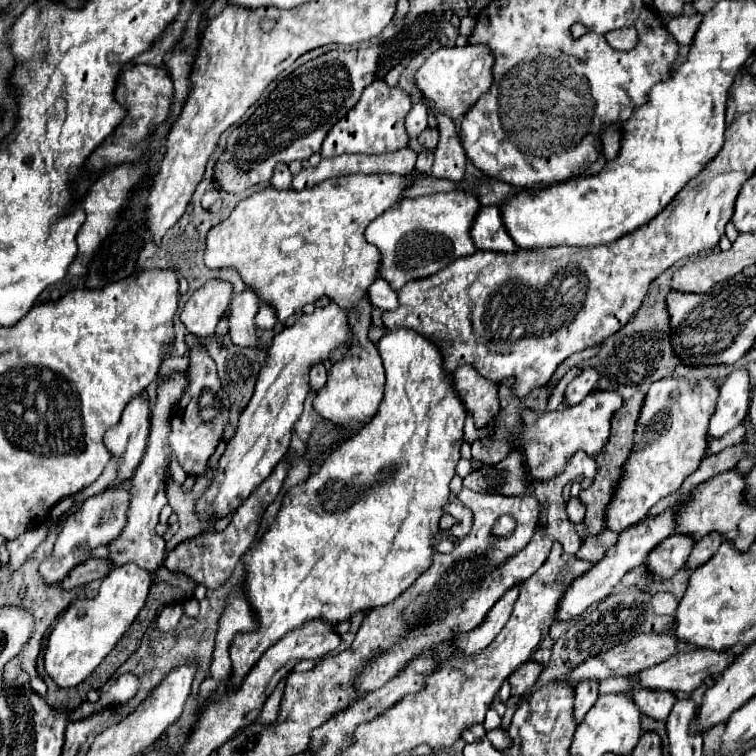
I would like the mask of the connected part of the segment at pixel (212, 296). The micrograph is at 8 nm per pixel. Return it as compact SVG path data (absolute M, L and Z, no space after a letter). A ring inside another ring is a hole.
M210 279L186 301L180 319L192 335L212 335L218 319L230 305L234 291L232 283L224 279Z

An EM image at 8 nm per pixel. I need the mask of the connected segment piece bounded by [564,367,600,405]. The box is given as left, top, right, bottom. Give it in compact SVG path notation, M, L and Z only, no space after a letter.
M588 367L588 369L582 369L582 373L578 377L574 377L568 387L566 387L566 401L570 405L576 405L580 403L596 385L598 385L598 379L600 379L600 373L594 371L594 367Z

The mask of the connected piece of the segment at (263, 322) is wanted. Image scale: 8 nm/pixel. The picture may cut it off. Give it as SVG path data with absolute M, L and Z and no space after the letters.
M268 303L260 305L260 311L256 315L256 327L258 329L272 329L276 325L276 309Z

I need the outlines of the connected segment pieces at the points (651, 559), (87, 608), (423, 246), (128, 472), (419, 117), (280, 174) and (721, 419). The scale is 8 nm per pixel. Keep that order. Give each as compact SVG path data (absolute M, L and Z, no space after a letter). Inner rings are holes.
M670 535L660 545L652 549L646 559L648 571L660 575L662 579L670 579L690 557L694 547L694 537L690 535Z
M126 563L110 571L94 599L76 601L58 617L44 653L44 669L58 687L78 685L102 663L144 607L150 583L152 577L148 571L142 571L136 563Z
M450 191L416 199L402 199L394 207L386 209L366 229L366 239L382 251L380 277L390 281L394 291L400 291L410 281L430 277L456 259L474 255L478 249L470 229L478 215L478 207L480 203L474 195L464 191Z
M144 395L132 397L124 407L118 427L106 433L106 447L120 457L118 477L114 485L128 483L146 451L146 439L150 433L150 401Z
M416 103L410 111L410 115L406 117L406 131L408 137L418 137L424 129L426 129L426 119L428 119L428 111L424 105Z
M278 163L276 169L274 169L274 175L272 175L272 185L276 189L288 189L290 183L292 183L292 173L290 173L288 165Z
M734 369L720 385L716 413L710 419L710 437L722 437L744 421L750 407L750 377L748 369Z

